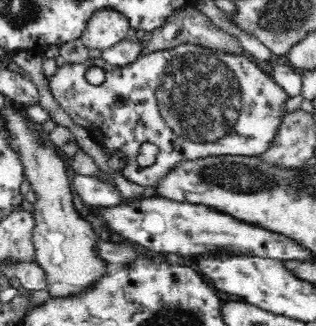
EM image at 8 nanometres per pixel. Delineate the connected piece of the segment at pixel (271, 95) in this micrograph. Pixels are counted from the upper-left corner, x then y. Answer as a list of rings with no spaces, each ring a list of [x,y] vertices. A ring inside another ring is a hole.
[[[190,42],[179,44],[179,46],[175,46],[175,48],[144,52],[141,56],[133,60],[133,62],[129,62],[129,64],[126,64],[125,66],[111,66],[110,64],[107,64],[102,57],[89,59],[81,64],[66,63],[62,67],[58,67],[55,71],[55,74],[50,78],[50,85],[55,98],[57,98],[59,104],[63,107],[63,110],[71,116],[75,124],[86,128],[92,138],[100,140],[99,146],[108,154],[108,156],[115,154],[116,151],[122,151],[127,154],[128,164],[119,172],[127,179],[144,187],[153,186],[154,180],[157,179],[159,175],[165,174],[165,170],[169,170],[169,166],[173,166],[175,162],[179,162],[179,160],[183,158],[199,158],[210,155],[261,157],[263,154],[267,154],[269,150],[273,150],[273,146],[277,146],[276,142],[279,140],[284,118],[289,114],[285,112],[285,110],[287,110],[287,102],[289,102],[290,98],[289,94],[287,94],[287,92],[285,92],[285,90],[283,90],[283,88],[273,79],[273,71],[269,67],[260,64],[246,52],[215,50],[213,48],[199,46],[198,44],[191,44]],[[93,66],[103,68],[105,80],[103,80],[102,84],[90,84],[89,80],[85,77],[87,70],[93,68]],[[143,144],[153,144],[153,146],[157,146],[157,150],[159,150],[159,154],[157,154],[155,162],[151,164],[151,166],[140,166],[137,161],[137,156],[141,154],[141,146],[143,146]]]

